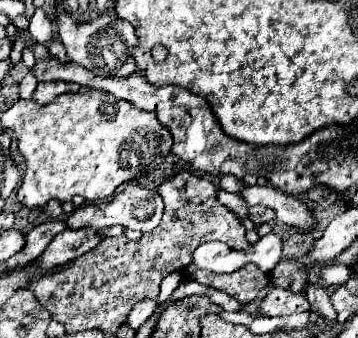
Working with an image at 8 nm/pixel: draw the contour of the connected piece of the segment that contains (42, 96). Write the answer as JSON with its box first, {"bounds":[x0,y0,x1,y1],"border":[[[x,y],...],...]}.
{"bounds":[33,81,71,105],"border":[[[51,81],[51,83],[39,83],[35,93],[33,93],[33,101],[37,101],[39,105],[47,105],[51,103],[55,97],[63,95],[71,91],[71,85],[69,83],[63,83],[63,81]]]}

